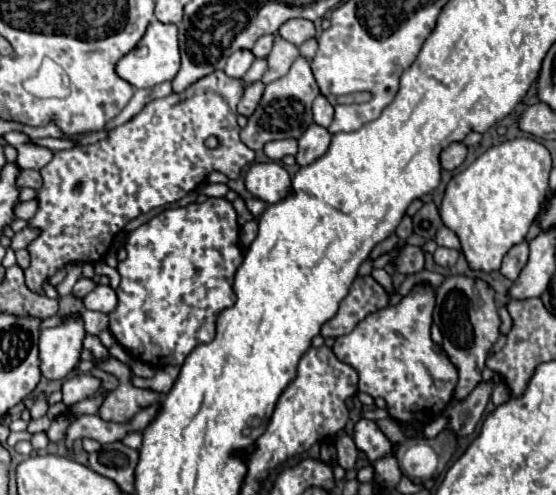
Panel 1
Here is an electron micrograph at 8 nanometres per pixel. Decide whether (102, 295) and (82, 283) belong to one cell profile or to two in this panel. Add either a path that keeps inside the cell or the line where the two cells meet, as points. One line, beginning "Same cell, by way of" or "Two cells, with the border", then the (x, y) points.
Two cells, with the border (81, 299), (83, 299), (89, 292), (92, 292), (99, 284)

